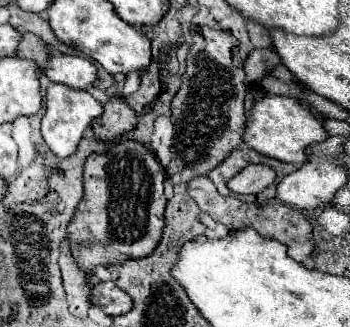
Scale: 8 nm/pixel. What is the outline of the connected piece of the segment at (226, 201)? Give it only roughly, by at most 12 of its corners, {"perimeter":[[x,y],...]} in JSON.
{"perimeter":[[210,178],[188,184],[200,210],[228,230],[254,228],[306,262],[312,226],[286,204],[220,196]]}

